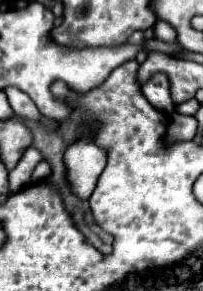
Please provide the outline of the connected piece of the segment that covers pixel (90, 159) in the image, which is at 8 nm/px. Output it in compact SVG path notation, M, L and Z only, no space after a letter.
M81 139L67 147L63 163L71 193L87 201L97 185L101 171L107 165L107 151L91 141Z

